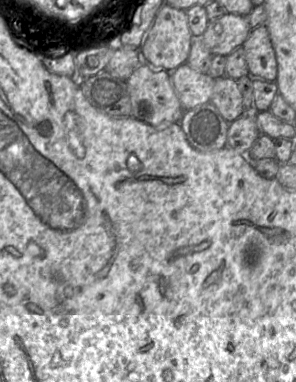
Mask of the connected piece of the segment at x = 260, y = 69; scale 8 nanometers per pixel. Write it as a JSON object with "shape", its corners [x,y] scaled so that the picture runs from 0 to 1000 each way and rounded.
{"shape":[[[899,65],[848,79],[821,115],[841,196],[855,204],[932,215],[939,170]]]}

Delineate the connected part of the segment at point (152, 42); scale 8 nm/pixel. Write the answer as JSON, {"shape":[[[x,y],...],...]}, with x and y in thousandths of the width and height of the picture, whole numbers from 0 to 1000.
{"shape":[[[557,8],[497,81],[470,134],[483,160],[584,188],[632,165],[652,105],[628,26]]]}

